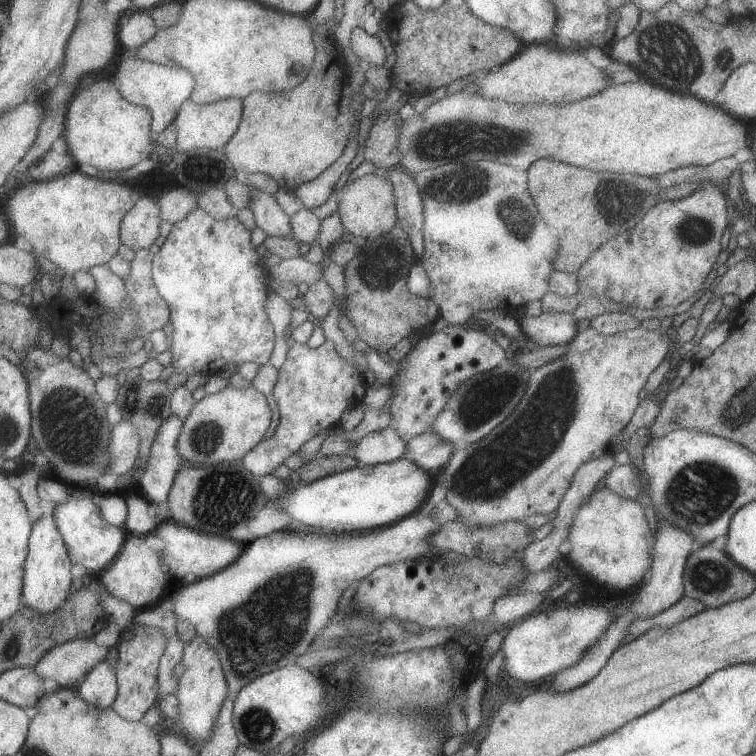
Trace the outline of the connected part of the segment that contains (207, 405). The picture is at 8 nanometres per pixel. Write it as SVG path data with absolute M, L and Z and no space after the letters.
M254 386L247 389L228 387L222 392L208 395L196 403L194 412L185 420L178 448L186 464L192 466L213 466L221 463L243 461L268 436L268 430L274 422L274 410L268 402L268 396Z

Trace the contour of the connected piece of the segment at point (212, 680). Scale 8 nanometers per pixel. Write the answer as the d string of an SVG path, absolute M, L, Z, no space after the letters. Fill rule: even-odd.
M199 634L187 643L183 664L186 670L181 678L180 690L177 692L181 700L182 719L165 722L188 736L192 742L201 745L212 738L224 703L231 694L231 686L222 657L205 636Z

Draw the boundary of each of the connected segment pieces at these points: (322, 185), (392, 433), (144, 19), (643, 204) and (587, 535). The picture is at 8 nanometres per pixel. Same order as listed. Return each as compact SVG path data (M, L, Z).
M358 124L346 154L335 165L332 165L326 172L323 172L316 180L305 182L299 189L296 190L296 196L304 202L304 206L308 208L316 208L322 206L330 200L330 196L336 191L336 186L342 178L342 174L346 172L348 162L356 160L358 154Z
M388 426L364 436L353 453L361 465L393 463L407 456L407 442L394 427Z
M138 10L136 14L123 12L121 42L124 49L140 49L158 33L159 26L151 11Z
M536 160L536 164L528 168L528 186L540 216L562 234L553 270L567 273L577 273L600 245L634 228L651 208L660 203L664 189L655 177L590 172L556 160Z
M607 486L598 492L593 492L585 504L578 509L568 540L572 545L569 553L572 564L578 566L578 570L586 572L588 576L592 576L596 582L600 582L604 586L628 590L628 588L638 586L640 582L644 584L648 578L653 563L650 549L654 546L656 539L655 532L650 529L644 515L644 507L637 500L624 498Z

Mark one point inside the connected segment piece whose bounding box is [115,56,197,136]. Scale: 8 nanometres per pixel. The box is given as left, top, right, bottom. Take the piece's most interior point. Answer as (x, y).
(165, 89)

